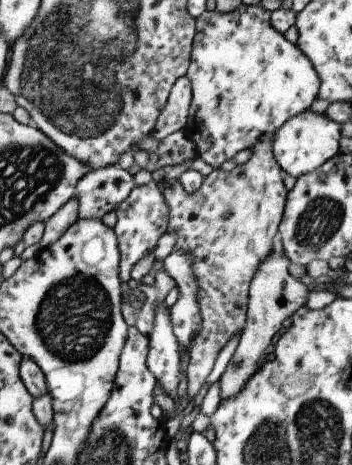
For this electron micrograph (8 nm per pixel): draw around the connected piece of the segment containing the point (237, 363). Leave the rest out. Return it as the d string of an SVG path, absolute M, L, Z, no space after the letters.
M278 244L278 247L274 248L274 252L260 263L259 269L252 279L247 323L241 332L241 341L237 351L228 358L229 365L221 376L219 385L221 401L233 397L243 389L250 377L254 376L254 373L264 364L266 350L276 343L276 339L283 332L282 324L305 305L308 291L302 282L298 282L290 274L290 270L288 270L290 261L286 251Z

